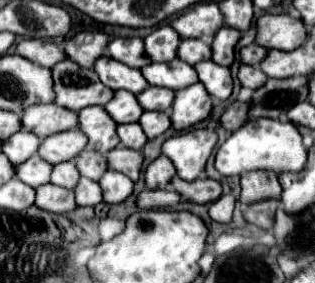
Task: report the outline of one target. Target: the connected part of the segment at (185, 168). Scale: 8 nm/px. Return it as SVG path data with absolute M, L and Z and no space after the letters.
M189 130L181 136L173 136L163 144L163 154L171 158L177 168L177 176L183 180L195 180L205 172L205 164L211 150L217 144L215 130Z

